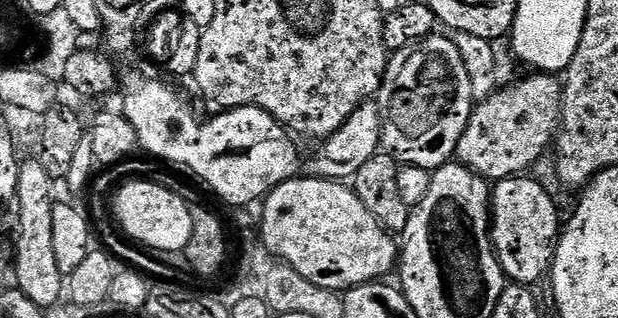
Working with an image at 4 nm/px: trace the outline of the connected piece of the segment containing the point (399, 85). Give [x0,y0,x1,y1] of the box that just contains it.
[377,34,477,172]

